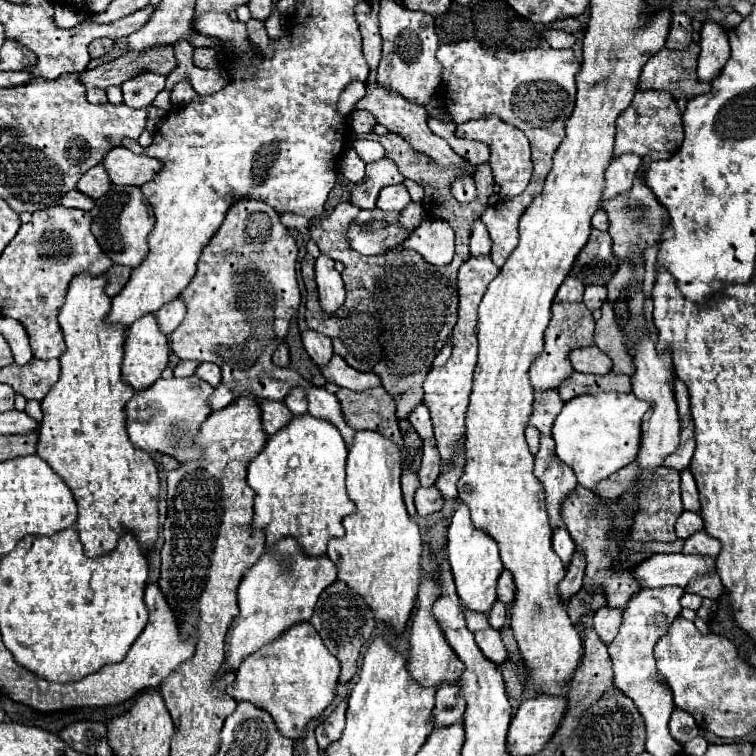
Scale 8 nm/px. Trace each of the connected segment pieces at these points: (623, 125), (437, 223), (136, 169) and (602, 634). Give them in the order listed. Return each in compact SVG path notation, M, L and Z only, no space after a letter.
M636 90L630 106L616 120L614 158L622 156L622 154L636 154L636 156L644 158L650 152L674 154L680 148L682 138L684 138L682 120L680 120L680 112L676 108L676 100L672 98L672 94L660 92L660 90L652 90L652 92Z
M426 218L414 234L398 248L412 248L434 266L448 265L455 254L455 234L450 222L440 218Z
M116 146L104 156L104 168L110 174L112 184L120 186L142 186L150 182L162 168L156 158L146 154L134 154L124 146Z
M600 608L594 618L592 618L592 628L594 632L598 634L598 638L604 642L604 644L610 644L612 638L618 634L618 628L620 628L620 622L622 622L622 610L618 608Z

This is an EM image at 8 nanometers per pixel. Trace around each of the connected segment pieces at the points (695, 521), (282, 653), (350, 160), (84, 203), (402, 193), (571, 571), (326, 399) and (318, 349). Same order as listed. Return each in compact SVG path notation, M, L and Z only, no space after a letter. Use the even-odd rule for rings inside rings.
M682 512L682 516L678 518L678 522L676 522L676 536L678 538L682 538L682 540L686 540L688 536L692 536L694 532L698 532L698 530L702 530L702 526L704 526L704 522L702 522L702 518L700 518L700 514L694 514L694 512Z
M300 622L286 630L286 634L280 634L274 642L268 642L262 650L250 654L250 658L242 660L236 680L226 686L226 692L234 700L250 700L268 710L278 730L292 740L298 740L304 726L332 702L338 674L340 662L326 650L320 634L310 622Z
M344 150L336 162L336 170L344 174L350 182L360 182L364 178L364 162L362 158L352 150Z
M70 190L70 192L60 200L60 204L62 204L62 206L68 206L68 208L92 210L94 200L92 200L92 198L86 198L86 194L82 194L80 190Z
M396 184L396 186L386 186L380 190L380 196L378 196L378 202L376 206L380 210L396 210L396 212L402 212L406 208L406 204L410 204L410 194L408 190L404 188L404 184Z
M574 552L572 560L570 560L570 564L568 564L566 576L564 576L564 578L560 580L560 584L558 584L558 596L560 596L560 600L562 600L562 602L564 602L564 600L568 600L568 598L572 598L572 596L582 588L584 566L586 566L586 562L584 562L582 554Z
M238 200L226 214L220 230L212 236L198 260L198 272L190 280L190 284L182 290L182 300L186 302L186 318L182 324L170 334L170 346L174 354L181 360L196 360L198 362L214 362L222 368L222 382L214 388L214 394L208 400L210 410L222 410L232 404L238 396L252 394L258 398L282 400L290 392L290 388L302 384L308 390L310 412L316 418L330 420L340 434L344 436L346 444L352 444L354 430L344 422L338 398L324 388L316 388L308 384L296 370L292 368L278 368L272 364L274 346L286 338L288 326L292 316L300 308L300 288L296 278L296 258L298 246L296 240L288 234L288 230L280 222L280 214L274 212L264 202L254 200Z
M306 328L306 330L302 332L302 344L304 344L306 352L310 354L310 358L312 358L318 366L326 364L326 362L330 360L330 356L334 354L334 352L332 352L332 340L330 340L328 336L322 336L322 334L316 332L316 330L310 330L310 328Z

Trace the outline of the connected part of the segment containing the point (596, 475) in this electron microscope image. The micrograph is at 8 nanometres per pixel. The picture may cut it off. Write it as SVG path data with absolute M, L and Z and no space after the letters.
M602 392L568 400L552 426L558 458L574 470L578 484L584 488L596 488L598 482L636 460L642 438L642 416L648 410L650 404L638 400L634 394Z

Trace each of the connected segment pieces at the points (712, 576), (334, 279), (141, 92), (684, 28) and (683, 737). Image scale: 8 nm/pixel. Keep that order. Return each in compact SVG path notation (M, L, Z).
M712 572L706 576L695 578L684 590L703 598L718 599L717 597L720 597L723 592L723 586L717 573Z
M320 254L314 264L318 294L324 312L336 312L344 302L344 282L334 268L334 260L330 256Z
M144 72L134 76L132 80L126 80L122 84L122 94L124 102L132 108L144 108L150 106L152 100L160 90L166 86L166 76L154 74L154 72Z
M674 14L670 22L670 32L666 38L666 48L684 50L692 42L692 20L686 14Z
M674 708L668 728L670 728L672 738L676 738L678 744L682 744L682 746L686 744L686 740L692 740L698 736L698 726L696 726L694 718L680 708Z

